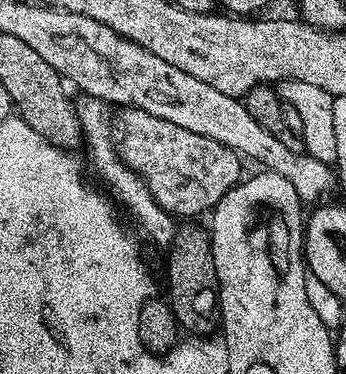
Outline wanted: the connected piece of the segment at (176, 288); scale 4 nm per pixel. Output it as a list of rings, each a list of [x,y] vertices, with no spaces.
[[[180,225],[167,246],[167,301],[174,310],[180,327],[187,333],[209,334],[219,324],[219,283],[210,233],[203,227]]]

